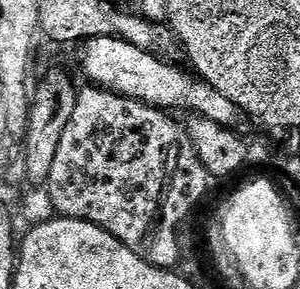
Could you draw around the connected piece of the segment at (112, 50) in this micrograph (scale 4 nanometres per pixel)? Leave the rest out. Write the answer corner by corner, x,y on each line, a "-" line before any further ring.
113,35
88,39
82,44
83,71
88,75
94,86
105,91
114,91
117,95
124,95
130,99
139,99
150,107
172,109
171,107
184,107
192,111
192,116
217,121
217,125
234,128
235,122
241,119
241,112
229,97
217,93
213,85
194,74
186,75
182,66
167,63
164,59
153,57
145,53
145,49
137,49
137,45
129,45
129,41
117,39

